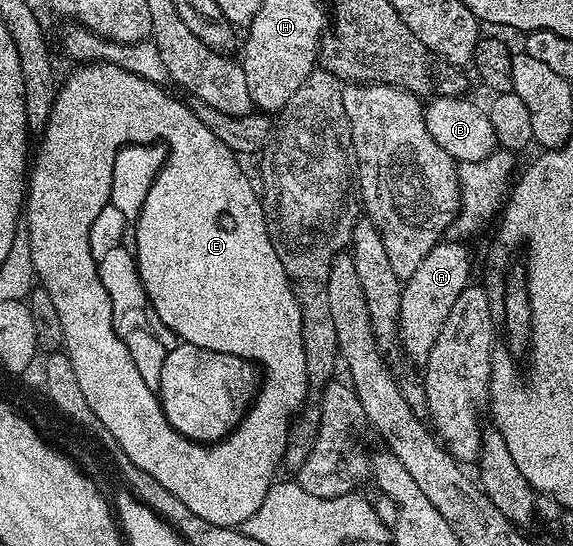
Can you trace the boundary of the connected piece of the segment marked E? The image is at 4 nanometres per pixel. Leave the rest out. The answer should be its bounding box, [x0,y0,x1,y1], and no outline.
[24,63,308,528]

